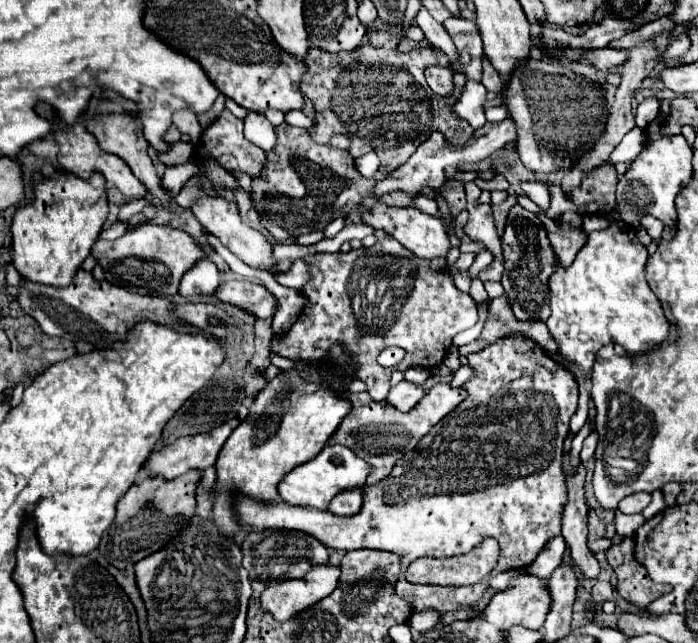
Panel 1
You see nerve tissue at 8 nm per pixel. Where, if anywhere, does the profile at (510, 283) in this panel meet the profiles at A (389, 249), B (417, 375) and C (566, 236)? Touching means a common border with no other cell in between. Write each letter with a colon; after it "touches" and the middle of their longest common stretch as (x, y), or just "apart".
A: apart
B: apart
C: touches (551, 246)

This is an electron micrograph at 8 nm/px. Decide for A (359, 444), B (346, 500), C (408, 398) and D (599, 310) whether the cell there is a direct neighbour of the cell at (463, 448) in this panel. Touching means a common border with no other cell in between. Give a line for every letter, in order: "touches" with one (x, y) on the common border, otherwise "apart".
A: touches (421, 438)
B: touches (352, 514)
C: apart
D: touches (578, 396)

